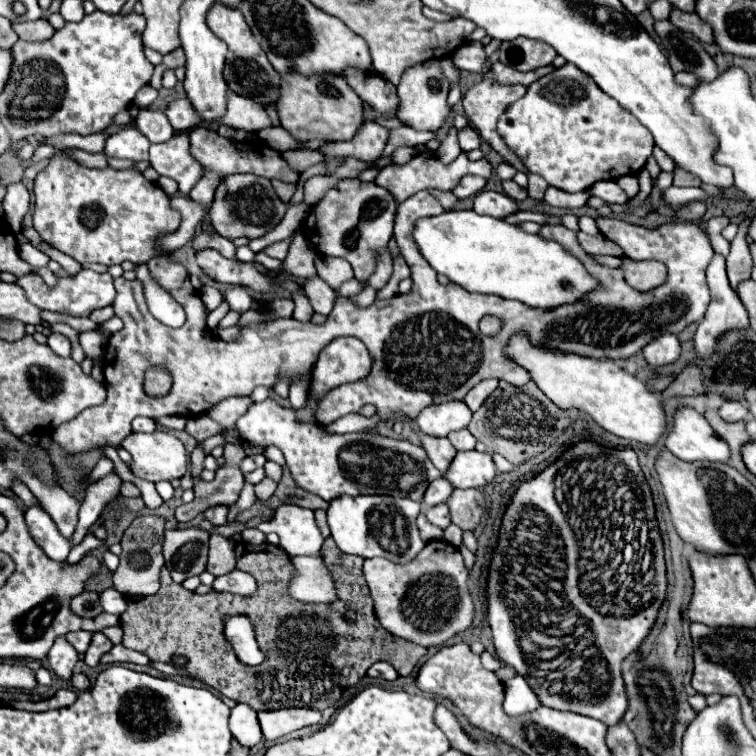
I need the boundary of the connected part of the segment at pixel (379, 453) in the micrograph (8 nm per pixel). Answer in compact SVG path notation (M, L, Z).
M308 396L304 410L284 408L276 400L264 400L252 404L250 410L236 422L246 442L256 442L260 446L280 446L286 465L302 490L318 494L328 502L342 494L408 496L410 500L422 502L428 484L442 476L442 472L428 460L424 448L410 442L366 432L326 434L314 418L316 402L312 400L314 398Z

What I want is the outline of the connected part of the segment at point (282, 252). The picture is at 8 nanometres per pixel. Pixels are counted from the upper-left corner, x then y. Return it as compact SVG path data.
M290 236L290 238L286 238L286 240L280 240L280 242L274 242L274 244L270 244L270 246L268 246L264 252L266 252L268 256L272 256L272 258L284 260L284 258L286 258L286 254L288 254L290 242L292 242L292 236Z

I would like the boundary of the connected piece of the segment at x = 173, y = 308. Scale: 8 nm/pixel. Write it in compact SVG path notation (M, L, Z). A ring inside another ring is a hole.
M146 264L134 268L136 278L144 282L144 294L150 312L166 326L182 326L184 324L184 309L165 290L162 290L148 272Z

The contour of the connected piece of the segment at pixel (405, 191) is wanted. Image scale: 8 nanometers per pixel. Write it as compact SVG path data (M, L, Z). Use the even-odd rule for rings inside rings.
M420 152L416 154L410 162L406 164L390 164L386 168L380 168L380 174L376 178L376 184L390 190L398 202L404 202L406 198L410 198L412 194L420 192L420 190L426 190L426 188L436 188L436 190L452 190L458 180L466 174L476 174L476 176L482 176L482 178L490 178L492 174L492 166L486 162L486 160L478 160L478 162L472 162L468 160L466 152L460 152L460 156L450 164L450 166L444 166L436 156L434 152Z

